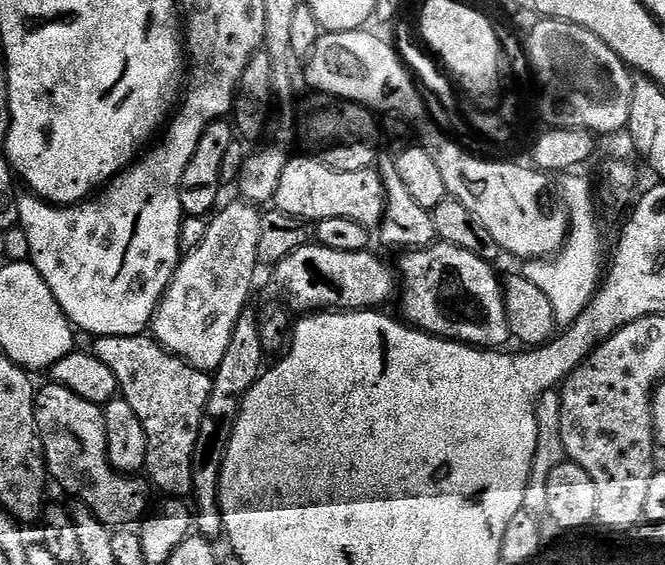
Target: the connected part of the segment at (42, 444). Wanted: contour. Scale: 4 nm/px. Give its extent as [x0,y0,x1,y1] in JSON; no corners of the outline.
[34,384,150,530]

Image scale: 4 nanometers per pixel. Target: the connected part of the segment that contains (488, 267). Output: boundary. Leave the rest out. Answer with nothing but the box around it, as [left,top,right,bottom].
[398,242,510,350]

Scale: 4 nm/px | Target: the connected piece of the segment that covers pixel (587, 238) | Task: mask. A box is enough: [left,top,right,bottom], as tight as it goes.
[522,175,606,326]

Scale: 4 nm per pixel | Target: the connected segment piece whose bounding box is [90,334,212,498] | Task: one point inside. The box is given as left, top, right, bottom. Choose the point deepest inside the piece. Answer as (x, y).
(169, 396)

